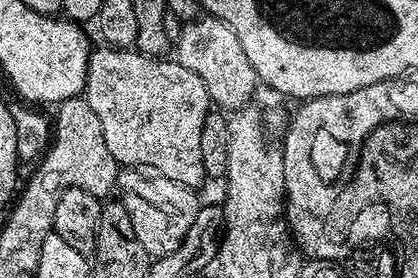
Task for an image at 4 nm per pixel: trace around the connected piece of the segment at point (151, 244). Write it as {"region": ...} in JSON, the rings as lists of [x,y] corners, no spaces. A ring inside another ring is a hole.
{"region":[[[136,167],[125,168],[118,177],[118,200],[126,207],[126,215],[130,215],[134,239],[146,247],[148,256],[153,259],[170,255],[170,251],[178,251],[186,239],[186,231],[190,231],[196,222],[196,196],[185,185],[179,185],[165,177],[149,175]]]}

